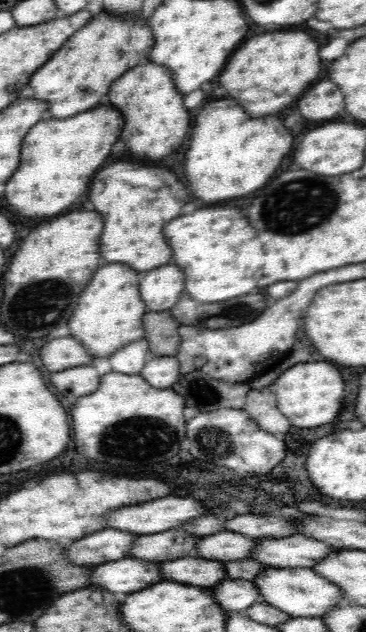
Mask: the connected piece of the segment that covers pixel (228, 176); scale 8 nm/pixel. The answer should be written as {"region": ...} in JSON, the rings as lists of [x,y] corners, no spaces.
{"region":[[[234,99],[208,103],[194,119],[192,141],[186,157],[186,179],[192,193],[212,205],[218,201],[244,197],[262,189],[280,169],[284,157],[294,147],[294,135],[278,115],[252,119]]]}

